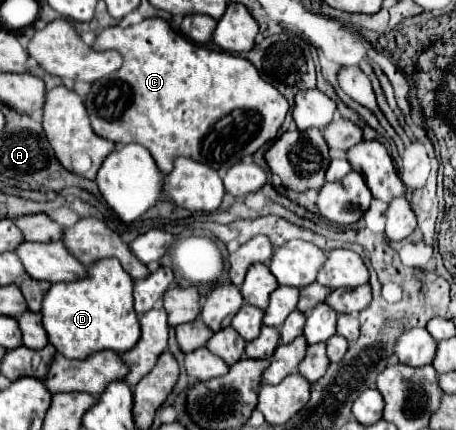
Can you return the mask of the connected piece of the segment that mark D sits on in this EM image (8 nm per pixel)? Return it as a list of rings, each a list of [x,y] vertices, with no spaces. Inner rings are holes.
[[[117,258],[95,262],[81,280],[53,284],[45,294],[41,314],[49,342],[65,358],[85,360],[101,350],[123,354],[131,350],[141,336],[139,318],[133,308],[133,278],[121,268]]]

